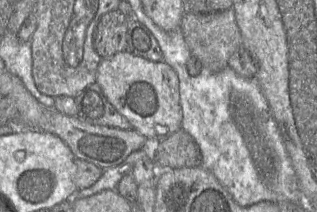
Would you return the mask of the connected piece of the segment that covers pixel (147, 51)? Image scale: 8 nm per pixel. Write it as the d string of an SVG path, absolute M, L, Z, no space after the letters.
M127 19L126 51L152 62L163 62L161 48L151 31L137 20Z

